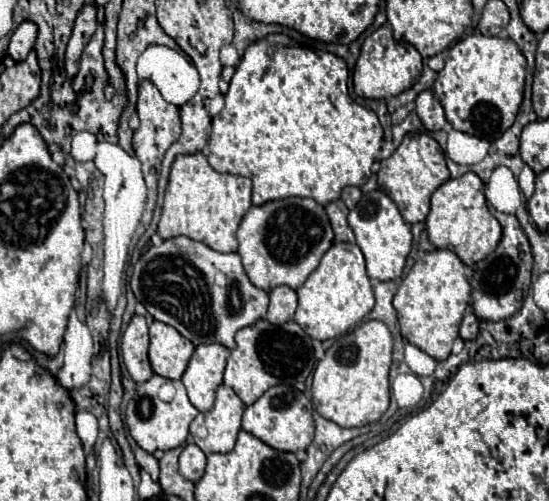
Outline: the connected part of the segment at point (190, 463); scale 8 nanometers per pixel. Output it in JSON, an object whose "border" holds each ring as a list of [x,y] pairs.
{"border":[[[189,442],[183,448],[183,452],[179,456],[179,472],[191,482],[197,482],[203,476],[203,472],[205,472],[205,454],[197,444]]]}

